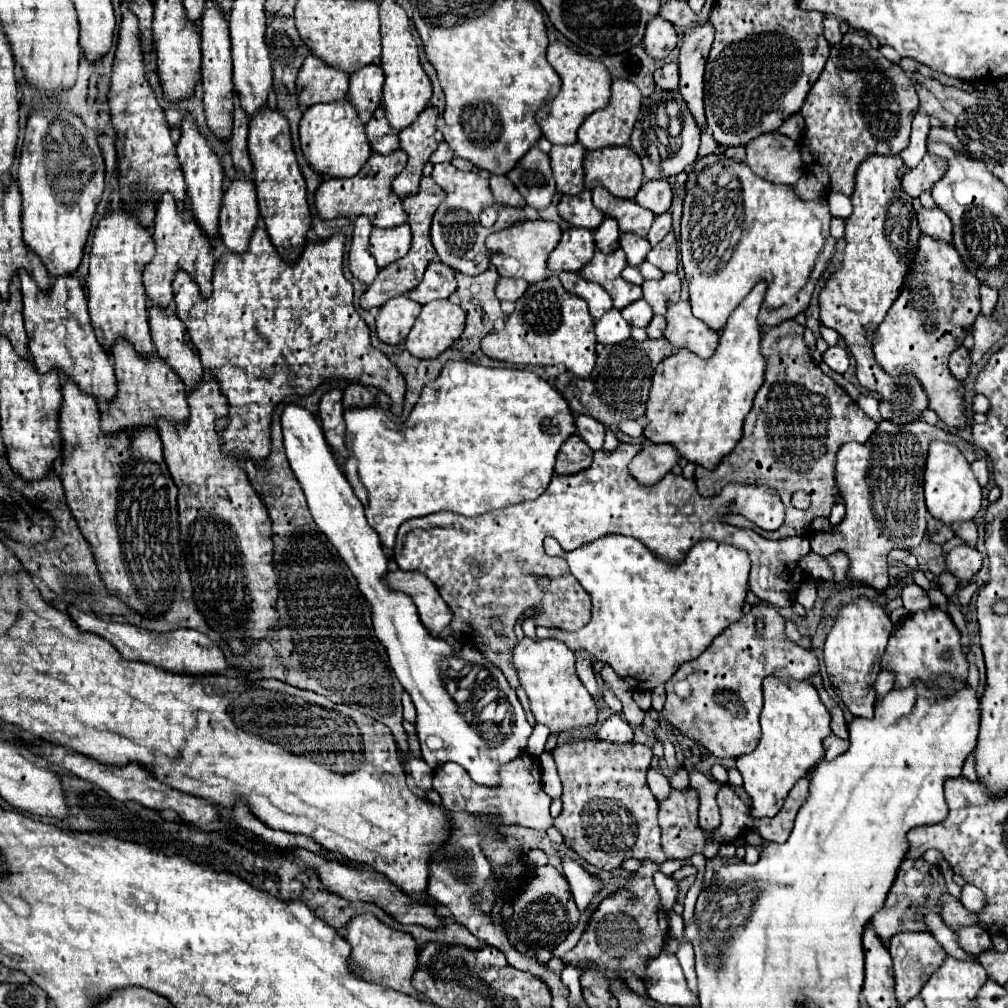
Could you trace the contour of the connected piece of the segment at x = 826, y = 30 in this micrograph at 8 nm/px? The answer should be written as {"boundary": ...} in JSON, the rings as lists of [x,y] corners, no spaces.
{"boundary":[[[825,16],[825,20],[823,20],[823,36],[827,38],[829,44],[841,42],[843,34],[839,30],[839,20],[835,16]]]}

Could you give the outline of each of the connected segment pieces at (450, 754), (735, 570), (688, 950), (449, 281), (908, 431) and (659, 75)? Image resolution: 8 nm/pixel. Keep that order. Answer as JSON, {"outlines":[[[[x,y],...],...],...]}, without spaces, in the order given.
{"outlines":[[[[289,404],[285,406],[285,412],[281,416],[281,426],[285,436],[285,454],[307,496],[311,516],[319,526],[319,530],[337,548],[339,556],[343,558],[343,562],[349,566],[355,580],[359,582],[361,594],[365,594],[367,602],[371,604],[377,640],[385,646],[389,654],[389,664],[397,680],[409,692],[417,708],[415,734],[421,742],[423,760],[434,770],[445,762],[457,762],[467,770],[473,782],[489,788],[499,786],[501,766],[505,766],[505,762],[511,762],[511,758],[517,758],[517,754],[525,752],[527,738],[533,732],[531,724],[525,720],[525,714],[521,712],[519,706],[515,706],[513,718],[519,718],[519,722],[515,724],[515,734],[507,736],[505,740],[491,742],[483,738],[465,720],[451,694],[441,692],[433,696],[433,688],[445,688],[443,670],[447,666],[447,658],[455,654],[453,646],[441,638],[431,636],[429,630],[425,630],[409,594],[397,592],[385,584],[387,556],[383,552],[381,540],[377,538],[377,532],[369,526],[363,514],[363,504],[359,502],[353,488],[349,486],[349,480],[345,478],[345,474],[341,474],[341,466],[337,466],[337,460],[315,416],[297,404]]],[[[607,536],[581,546],[573,552],[564,552],[558,542],[551,537],[544,540],[545,552],[550,556],[563,556],[569,562],[573,576],[589,592],[593,600],[593,616],[587,626],[577,632],[551,632],[547,628],[537,628],[537,638],[557,638],[565,646],[575,650],[587,650],[597,660],[607,662],[617,676],[625,678],[629,684],[643,688],[633,690],[653,690],[665,684],[677,668],[697,658],[725,628],[729,628],[737,618],[741,618],[741,608],[747,596],[747,576],[749,576],[749,556],[729,544],[719,544],[715,540],[701,540],[695,544],[683,564],[671,566],[653,556],[641,542],[625,536]]],[[[681,942],[681,948],[677,952],[677,958],[683,966],[683,972],[687,976],[689,990],[697,992],[697,978],[695,978],[695,960],[693,960],[693,946],[689,942]]],[[[435,260],[427,266],[421,284],[415,286],[407,296],[419,304],[427,304],[439,298],[449,298],[455,290],[457,290],[455,272],[443,262]]],[[[883,420],[867,444],[849,442],[841,446],[837,454],[835,480],[845,500],[847,514],[833,532],[811,538],[811,552],[827,558],[833,552],[843,550],[851,560],[847,580],[871,586],[883,594],[889,586],[887,554],[895,548],[913,550],[925,536],[927,508],[923,500],[923,472],[929,442],[937,438],[955,444],[969,462],[977,460],[973,444],[957,434],[929,426],[923,420],[905,426]]],[[[667,62],[655,70],[655,84],[661,90],[677,90],[679,88],[679,66],[677,66],[677,62]]]]}

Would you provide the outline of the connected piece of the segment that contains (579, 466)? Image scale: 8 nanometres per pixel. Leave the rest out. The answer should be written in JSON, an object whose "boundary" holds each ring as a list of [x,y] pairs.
{"boundary":[[[573,434],[559,450],[557,454],[557,466],[555,474],[557,476],[569,476],[577,474],[581,470],[587,470],[589,464],[593,462],[593,450],[577,436]]]}

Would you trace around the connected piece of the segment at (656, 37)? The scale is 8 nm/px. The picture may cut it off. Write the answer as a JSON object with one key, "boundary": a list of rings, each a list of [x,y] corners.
{"boundary":[[[655,16],[649,22],[643,44],[645,44],[645,52],[651,58],[655,58],[655,60],[667,58],[675,50],[677,42],[679,42],[679,36],[677,36],[677,30],[671,22],[667,22],[661,16]]]}

